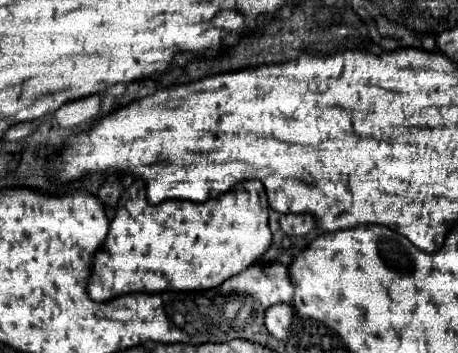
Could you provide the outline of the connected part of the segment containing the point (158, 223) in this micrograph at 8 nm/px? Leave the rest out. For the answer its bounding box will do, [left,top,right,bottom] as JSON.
[89,181,271,303]

